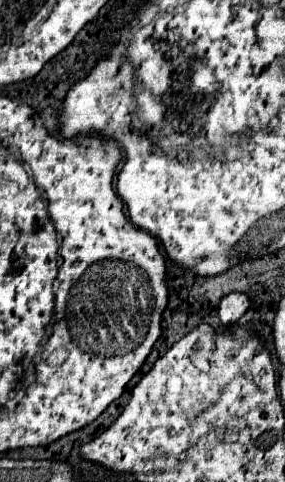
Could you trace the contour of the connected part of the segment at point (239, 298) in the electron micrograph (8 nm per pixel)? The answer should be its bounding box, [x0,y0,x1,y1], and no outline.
[219,293,249,327]

